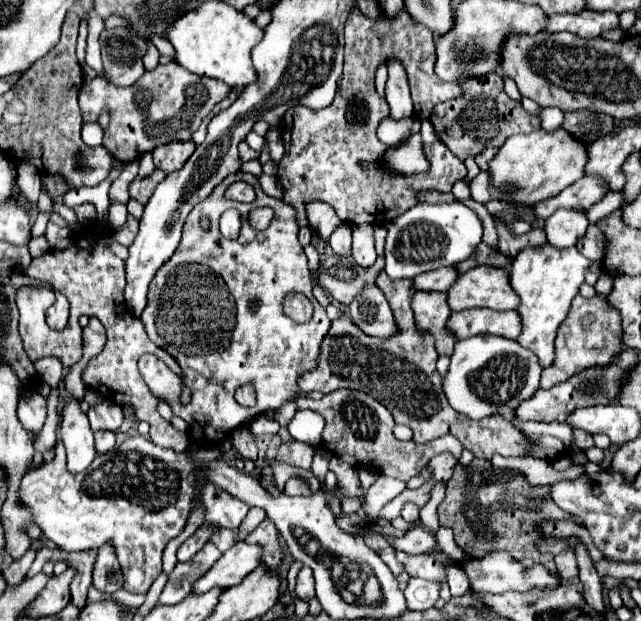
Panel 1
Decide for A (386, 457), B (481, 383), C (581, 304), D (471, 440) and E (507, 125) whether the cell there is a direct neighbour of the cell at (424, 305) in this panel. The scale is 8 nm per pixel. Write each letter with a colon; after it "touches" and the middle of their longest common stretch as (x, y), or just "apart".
A: apart
B: touches (453, 348)
C: apart
D: touches (419, 327)
E: apart

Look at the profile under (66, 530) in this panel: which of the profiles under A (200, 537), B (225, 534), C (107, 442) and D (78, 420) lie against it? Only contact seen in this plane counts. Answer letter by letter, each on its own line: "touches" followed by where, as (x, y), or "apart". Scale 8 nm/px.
A: touches (211, 525)
B: touches (228, 528)
C: touches (107, 451)
D: touches (65, 460)

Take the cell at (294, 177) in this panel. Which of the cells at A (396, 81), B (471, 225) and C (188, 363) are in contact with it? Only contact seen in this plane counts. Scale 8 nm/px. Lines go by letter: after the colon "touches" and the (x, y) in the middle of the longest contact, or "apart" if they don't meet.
A: touches (407, 81)
B: touches (402, 213)
C: touches (295, 210)

